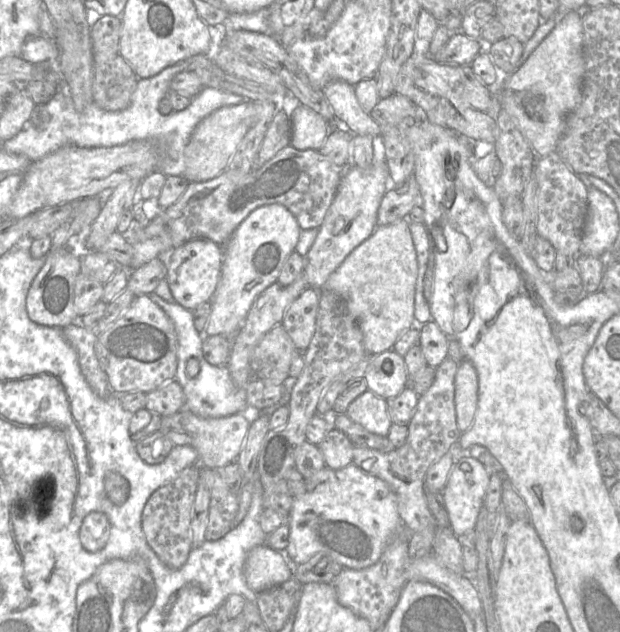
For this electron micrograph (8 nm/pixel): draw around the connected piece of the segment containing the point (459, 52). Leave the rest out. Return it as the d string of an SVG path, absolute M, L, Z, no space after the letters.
M459 31L451 35L447 44L435 54L429 57L437 63L445 65L471 65L474 58L481 53L486 46L481 46L481 39L476 40Z

